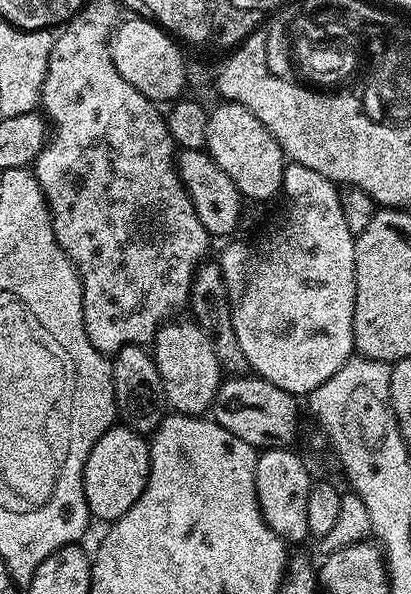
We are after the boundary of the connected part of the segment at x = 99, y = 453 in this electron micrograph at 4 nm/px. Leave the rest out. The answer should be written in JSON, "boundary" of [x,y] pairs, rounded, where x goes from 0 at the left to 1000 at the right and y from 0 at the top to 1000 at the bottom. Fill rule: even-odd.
{"boundary":[[[273,717],[236,737],[207,778],[202,816],[207,845],[234,877],[277,879],[309,864],[314,852],[343,838],[367,790],[367,749],[360,736],[307,717]]]}

